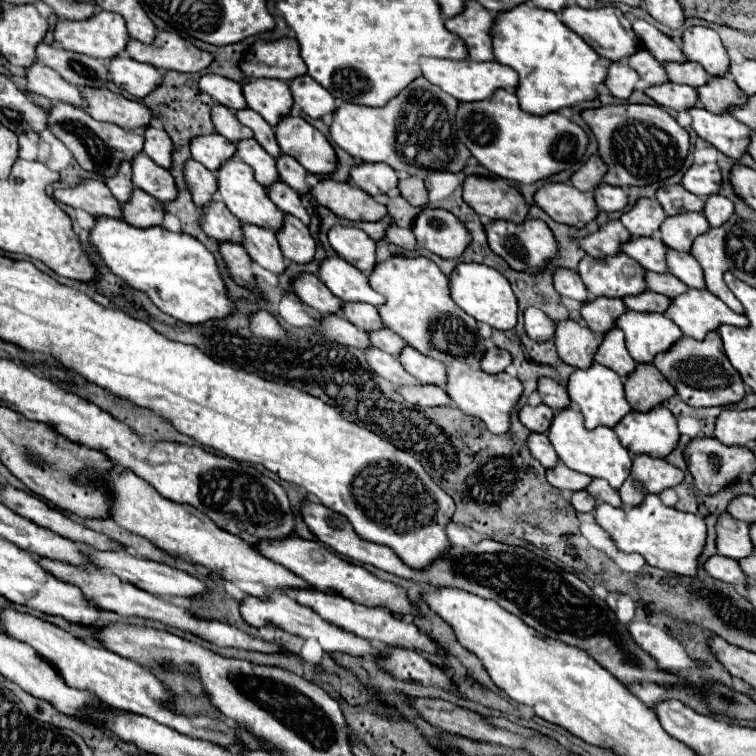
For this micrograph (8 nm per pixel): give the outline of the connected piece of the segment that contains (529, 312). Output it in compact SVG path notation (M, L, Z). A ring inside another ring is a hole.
M538 308L524 310L524 330L536 342L546 342L554 336L554 322Z

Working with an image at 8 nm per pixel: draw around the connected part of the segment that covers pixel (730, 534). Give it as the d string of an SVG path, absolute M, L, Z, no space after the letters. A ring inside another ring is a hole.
M722 512L716 522L716 548L718 554L734 560L748 556L754 550L748 536L748 524L732 518L728 512Z

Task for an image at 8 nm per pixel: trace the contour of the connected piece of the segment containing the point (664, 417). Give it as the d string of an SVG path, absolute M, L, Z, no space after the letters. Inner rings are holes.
M664 406L650 408L648 412L628 412L614 428L620 444L632 454L650 454L664 458L678 444L676 418Z

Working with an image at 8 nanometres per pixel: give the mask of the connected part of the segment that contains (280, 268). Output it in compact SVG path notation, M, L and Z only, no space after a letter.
M242 224L242 234L242 246L254 262L274 274L284 272L286 260L278 248L274 232L268 232L268 228L260 228L254 224Z

